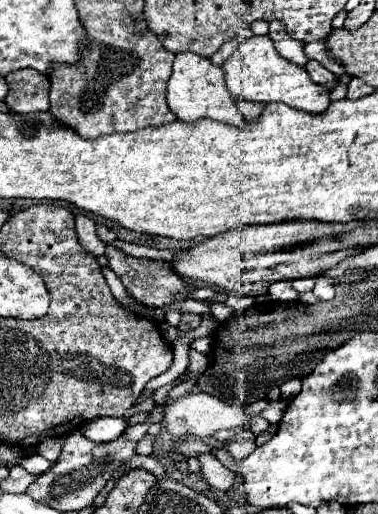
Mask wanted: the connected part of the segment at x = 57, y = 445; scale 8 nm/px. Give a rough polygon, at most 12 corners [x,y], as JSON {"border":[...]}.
{"border":[[49,437],[37,445],[39,455],[53,463],[61,453],[61,439]]}

